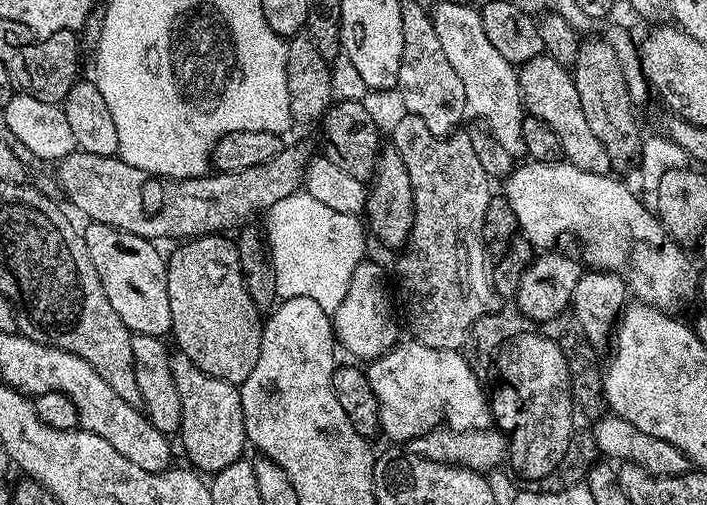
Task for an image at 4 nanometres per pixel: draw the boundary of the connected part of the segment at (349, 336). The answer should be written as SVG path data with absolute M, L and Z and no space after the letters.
M365 262L354 270L350 290L334 313L334 335L339 347L344 348L360 362L371 362L396 347L401 339L400 328L392 317L392 304L388 301L388 288L384 285L384 272L376 264Z

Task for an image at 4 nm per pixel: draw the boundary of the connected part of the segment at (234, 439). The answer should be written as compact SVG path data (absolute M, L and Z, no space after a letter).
M179 354L172 356L172 377L180 399L178 439L188 455L187 463L204 474L226 470L226 466L245 455L244 448L248 444L239 387L198 370L190 358Z

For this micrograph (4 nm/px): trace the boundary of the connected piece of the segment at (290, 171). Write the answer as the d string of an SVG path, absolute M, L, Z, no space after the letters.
M285 146L278 154L274 154L274 158L270 158L270 162L262 162L262 166L250 166L250 170L216 172L207 176L192 176L188 180L169 180L163 176L150 176L147 172L138 170L138 166L130 166L121 160L119 155L103 156L77 150L58 161L57 168L60 169L56 176L60 179L60 188L68 195L69 202L82 215L89 216L89 221L114 226L118 230L138 234L153 242L180 242L185 238L220 234L228 230L224 228L239 229L245 222L251 221L248 219L255 212L267 213L278 202L297 195L301 191L309 159L310 152L306 149Z

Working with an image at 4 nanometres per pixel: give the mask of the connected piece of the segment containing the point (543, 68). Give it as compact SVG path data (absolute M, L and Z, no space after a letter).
M541 54L530 58L519 65L520 97L524 100L527 115L538 118L558 134L558 142L564 151L564 160L578 166L578 170L586 170L590 174L607 176L613 171L610 154L602 147L590 130L590 122L586 122L586 114L582 114L582 101L578 98L576 84L572 80L569 69L563 68L554 58Z

